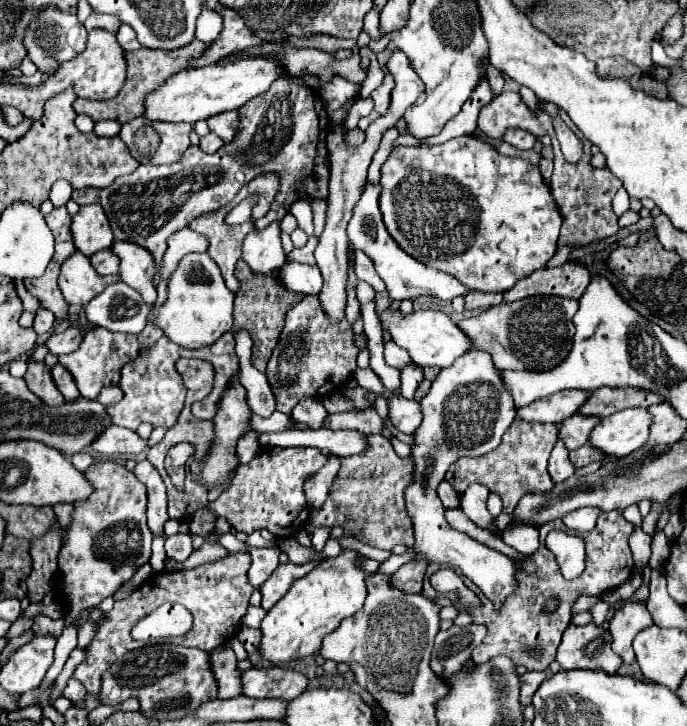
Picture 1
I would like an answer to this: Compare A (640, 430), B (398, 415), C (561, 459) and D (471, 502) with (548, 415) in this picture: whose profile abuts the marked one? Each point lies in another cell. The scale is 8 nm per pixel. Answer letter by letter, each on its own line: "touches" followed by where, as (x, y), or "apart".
A: apart
B: apart
C: apart
D: apart

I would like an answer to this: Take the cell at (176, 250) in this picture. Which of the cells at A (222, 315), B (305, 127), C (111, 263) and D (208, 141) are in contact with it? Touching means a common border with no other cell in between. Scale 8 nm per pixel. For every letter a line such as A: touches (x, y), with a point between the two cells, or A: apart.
A: touches (173, 270)
B: touches (165, 252)
C: apart
D: apart

